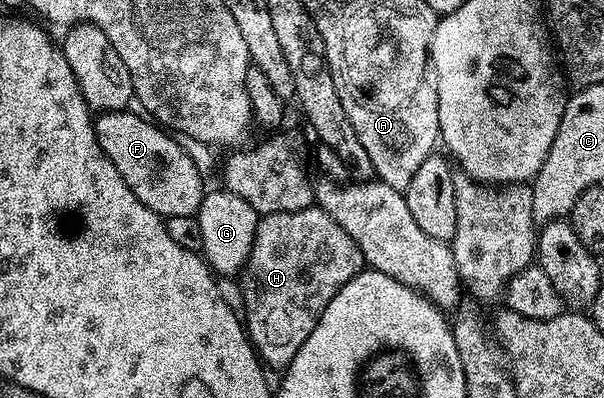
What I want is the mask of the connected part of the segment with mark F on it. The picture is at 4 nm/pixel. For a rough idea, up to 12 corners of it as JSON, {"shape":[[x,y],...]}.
{"shape":[[131,109],[95,119],[118,176],[165,220],[206,185],[167,129]]}

